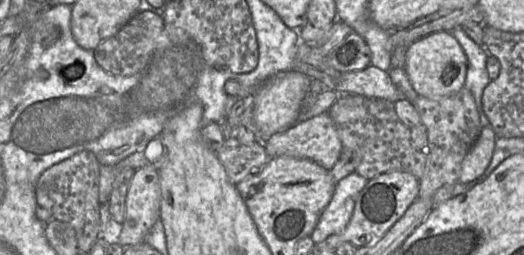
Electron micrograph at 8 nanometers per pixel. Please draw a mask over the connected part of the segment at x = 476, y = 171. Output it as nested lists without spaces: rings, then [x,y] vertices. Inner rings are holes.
[[[481,110],[482,130],[466,154],[458,179],[458,183],[469,183],[479,178],[487,169],[492,159],[497,136],[489,126],[489,122]]]

